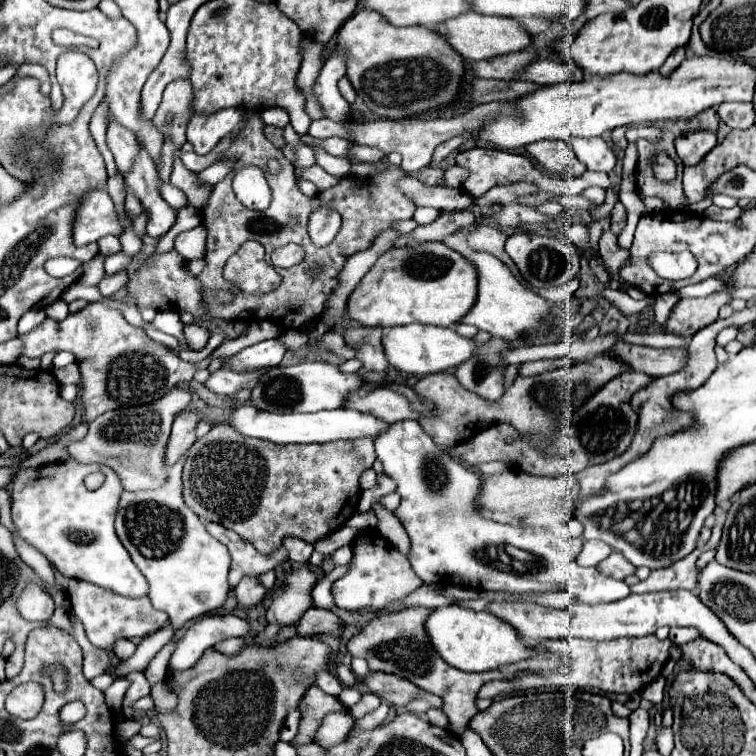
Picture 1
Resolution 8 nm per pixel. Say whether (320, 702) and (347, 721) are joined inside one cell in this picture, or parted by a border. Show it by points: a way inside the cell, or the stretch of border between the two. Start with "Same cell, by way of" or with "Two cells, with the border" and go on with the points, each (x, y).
Two cells, with the border (314, 742), (315, 734), (317, 733), (319, 726), (321, 726), (323, 718), (325, 718), (327, 714), (350, 712)

